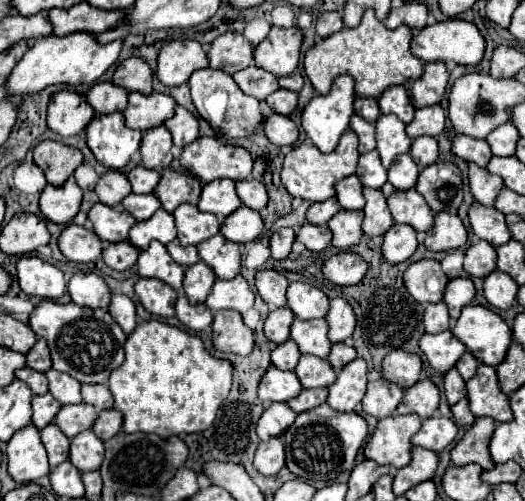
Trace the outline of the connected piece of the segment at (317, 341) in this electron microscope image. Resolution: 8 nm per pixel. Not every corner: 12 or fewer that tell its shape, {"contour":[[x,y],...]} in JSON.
{"contour":[[294,319],[290,339],[326,359],[332,343],[324,319]]}

